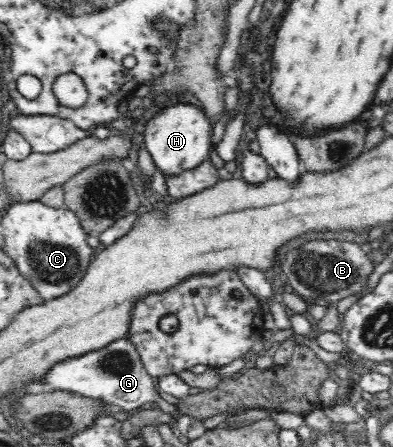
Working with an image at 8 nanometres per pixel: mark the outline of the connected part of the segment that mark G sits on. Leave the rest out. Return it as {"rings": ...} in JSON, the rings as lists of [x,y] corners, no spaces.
{"rings":[[[122,338],[108,344],[98,352],[88,352],[80,358],[64,360],[48,371],[43,382],[44,391],[67,391],[76,393],[88,400],[102,401],[108,406],[119,406],[132,413],[146,407],[146,402],[160,400],[155,390],[154,378],[142,363],[136,345],[128,338]]]}

